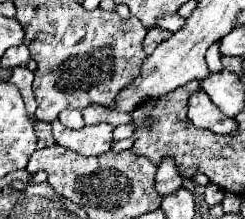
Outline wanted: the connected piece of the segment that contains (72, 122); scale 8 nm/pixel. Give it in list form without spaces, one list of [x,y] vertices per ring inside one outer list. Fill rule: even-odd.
[[[63,110],[63,112],[59,114],[59,120],[63,122],[63,126],[67,126],[67,128],[71,128],[71,130],[81,130],[81,128],[85,126],[83,116],[81,116],[79,110]]]

